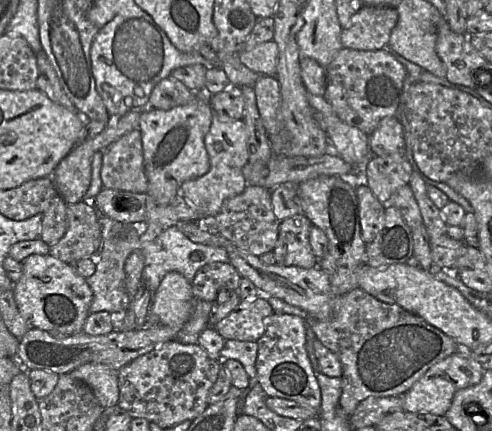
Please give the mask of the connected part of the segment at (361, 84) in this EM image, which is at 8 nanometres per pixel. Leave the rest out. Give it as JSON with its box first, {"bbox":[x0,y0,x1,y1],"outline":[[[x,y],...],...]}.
{"bbox":[323,47,408,135],"outline":[[[343,47],[324,69],[326,90],[323,97],[343,122],[369,135],[377,128],[383,118],[395,116],[404,80],[408,72],[404,65],[396,60],[388,50],[360,51]]]}

